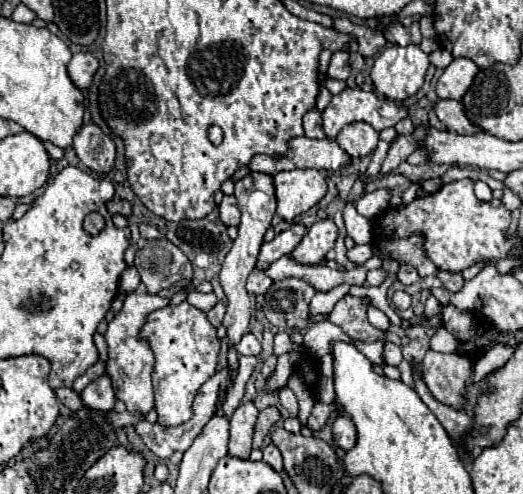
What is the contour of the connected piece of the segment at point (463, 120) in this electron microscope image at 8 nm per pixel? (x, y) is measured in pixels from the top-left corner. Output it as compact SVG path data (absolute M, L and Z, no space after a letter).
M437 101L433 105L433 111L449 131L457 131L461 135L471 135L481 131L465 117L463 105L459 101Z

